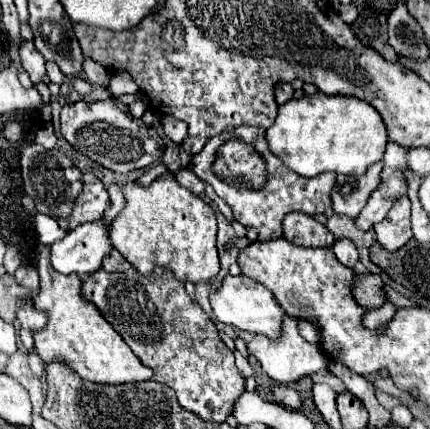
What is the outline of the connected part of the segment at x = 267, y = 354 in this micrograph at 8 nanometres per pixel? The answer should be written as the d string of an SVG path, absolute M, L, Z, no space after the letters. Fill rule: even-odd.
M284 316L284 336L280 340L268 340L266 336L254 336L248 344L250 354L262 364L262 370L280 384L292 384L300 380L302 376L310 376L322 368L326 368L328 360L320 356L320 346L306 342L298 332L298 320L292 320L292 316Z

